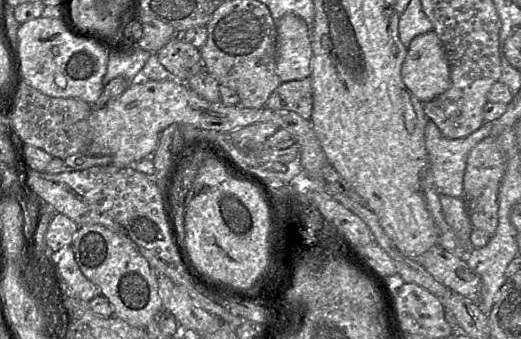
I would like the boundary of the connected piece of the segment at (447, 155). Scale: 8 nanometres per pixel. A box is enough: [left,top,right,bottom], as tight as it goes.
[421,120,491,257]

